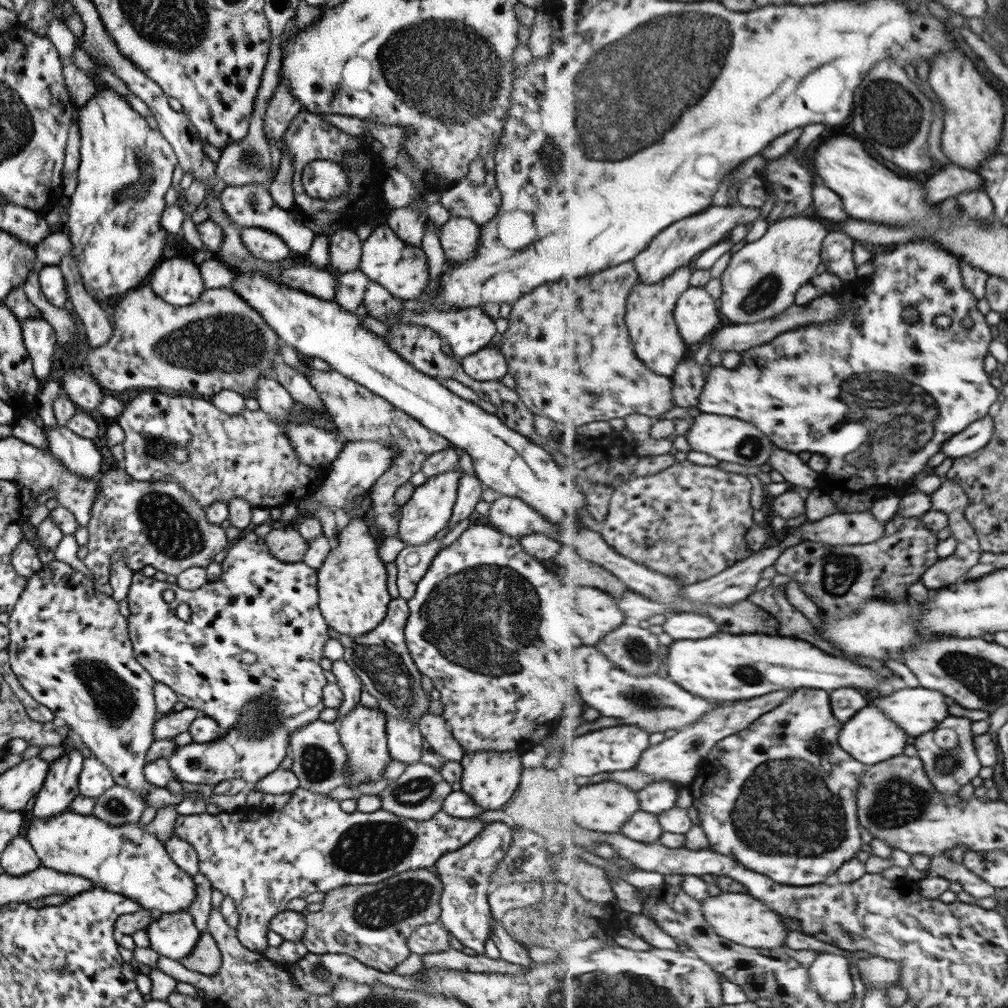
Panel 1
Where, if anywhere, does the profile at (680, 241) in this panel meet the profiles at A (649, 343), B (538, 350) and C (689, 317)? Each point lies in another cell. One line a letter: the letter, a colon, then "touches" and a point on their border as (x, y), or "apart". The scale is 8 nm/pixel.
A: touches (663, 278)
B: touches (636, 269)
C: apart

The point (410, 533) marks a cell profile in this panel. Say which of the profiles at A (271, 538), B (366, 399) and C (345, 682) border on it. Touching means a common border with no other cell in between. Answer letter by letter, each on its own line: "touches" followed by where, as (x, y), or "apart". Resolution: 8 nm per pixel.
A: apart
B: touches (397, 528)
C: apart

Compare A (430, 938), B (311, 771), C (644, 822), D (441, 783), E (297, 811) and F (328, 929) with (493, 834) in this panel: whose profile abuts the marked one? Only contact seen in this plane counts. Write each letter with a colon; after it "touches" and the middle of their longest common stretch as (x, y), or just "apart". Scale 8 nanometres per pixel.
A: touches (442, 926)
B: apart
C: apart
D: apart
E: touches (458, 848)
F: touches (440, 890)

